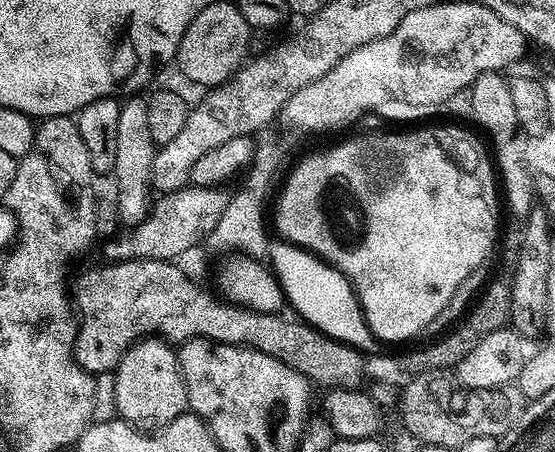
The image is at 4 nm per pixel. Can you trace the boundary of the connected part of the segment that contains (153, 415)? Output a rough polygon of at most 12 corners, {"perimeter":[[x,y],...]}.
{"perimeter":[[153,336],[114,373],[116,413],[141,432],[188,410],[178,354]]}

